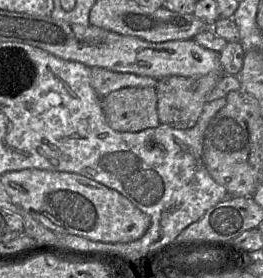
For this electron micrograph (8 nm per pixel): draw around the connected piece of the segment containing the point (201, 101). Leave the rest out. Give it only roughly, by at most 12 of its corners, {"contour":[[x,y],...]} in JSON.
{"contour":[[223,75],[169,76],[155,89],[160,124],[194,127]]}

